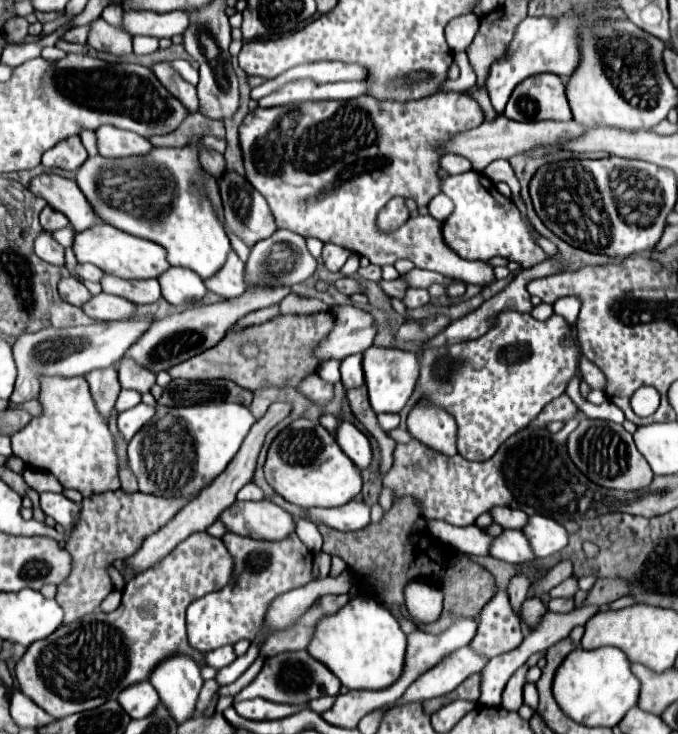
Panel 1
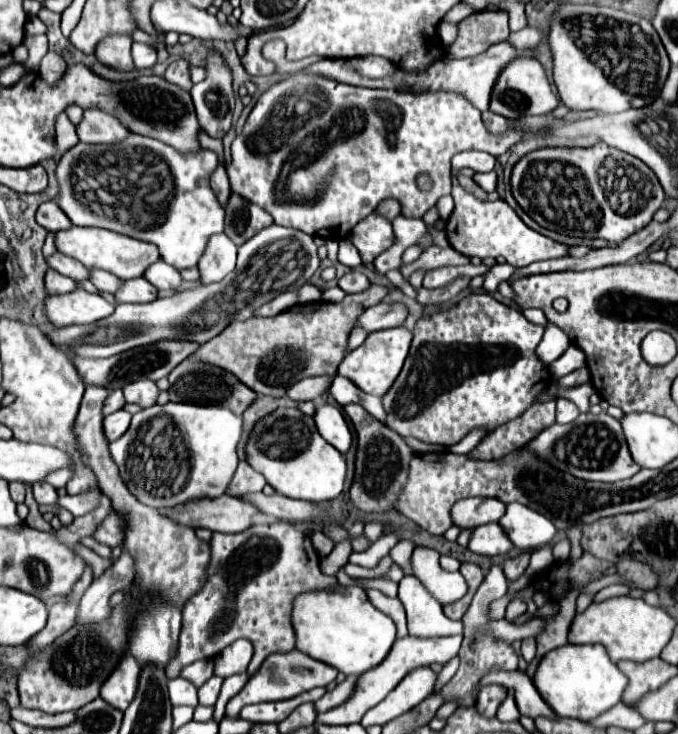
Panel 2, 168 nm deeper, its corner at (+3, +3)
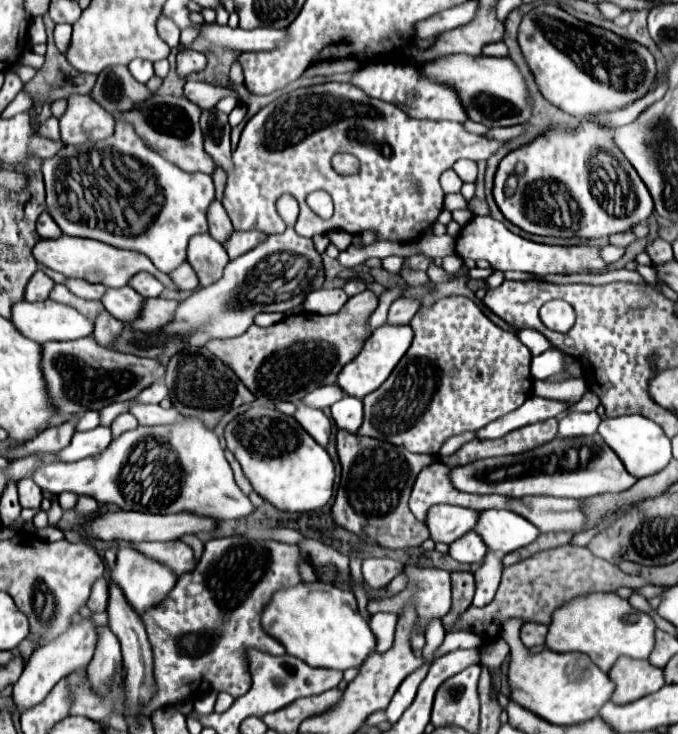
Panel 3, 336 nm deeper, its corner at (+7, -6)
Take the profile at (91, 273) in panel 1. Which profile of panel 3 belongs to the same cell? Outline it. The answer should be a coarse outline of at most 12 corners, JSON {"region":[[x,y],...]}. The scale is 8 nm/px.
{"region":[[131,286],[107,288],[101,302],[121,322],[139,312]]}

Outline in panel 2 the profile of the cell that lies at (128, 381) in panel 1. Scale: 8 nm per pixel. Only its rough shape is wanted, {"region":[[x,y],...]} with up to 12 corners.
{"region":[[151,379],[123,389],[127,403],[147,407],[157,403],[159,389]]}

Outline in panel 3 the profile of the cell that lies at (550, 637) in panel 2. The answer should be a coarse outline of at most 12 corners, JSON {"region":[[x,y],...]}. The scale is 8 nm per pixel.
{"region":[[525,622],[521,642],[531,646],[545,646],[547,626]]}

